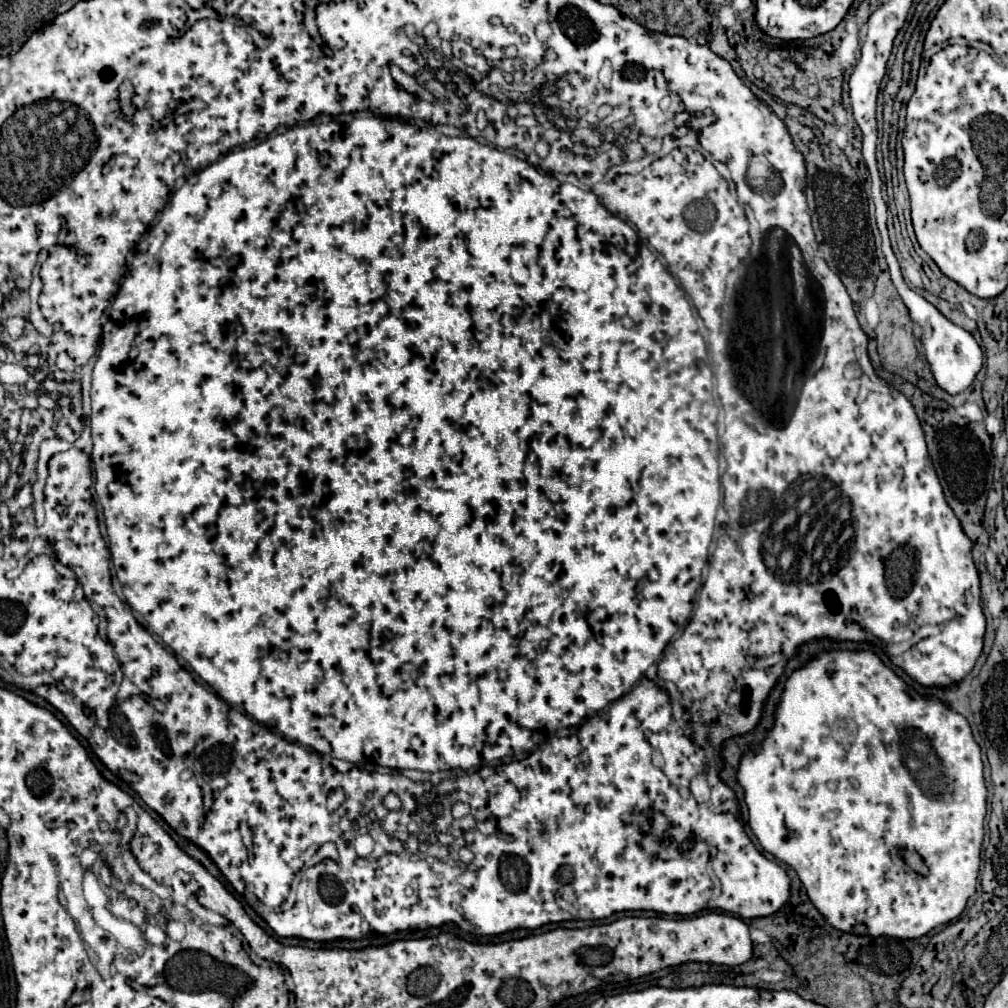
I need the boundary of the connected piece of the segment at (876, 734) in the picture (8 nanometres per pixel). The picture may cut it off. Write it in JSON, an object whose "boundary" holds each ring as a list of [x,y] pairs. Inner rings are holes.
{"boundary":[[[870,651],[822,653],[806,667],[794,671],[792,677],[786,681],[782,701],[776,709],[776,723],[772,731],[768,733],[760,751],[754,753],[752,759],[742,759],[738,769],[738,781],[746,791],[746,805],[750,811],[748,825],[754,831],[760,845],[776,859],[788,863],[798,873],[814,907],[826,917],[826,921],[832,927],[840,931],[854,933],[856,929],[864,927],[864,931],[872,937],[888,935],[898,939],[918,939],[934,927],[954,921],[964,911],[970,895],[976,891],[986,815],[986,785],[982,775],[980,747],[976,745],[970,725],[962,715],[942,705],[940,701],[920,697]],[[894,845],[916,849],[920,859],[928,867],[928,877],[918,877],[916,873],[912,873],[904,865],[902,855],[894,849]]]}

